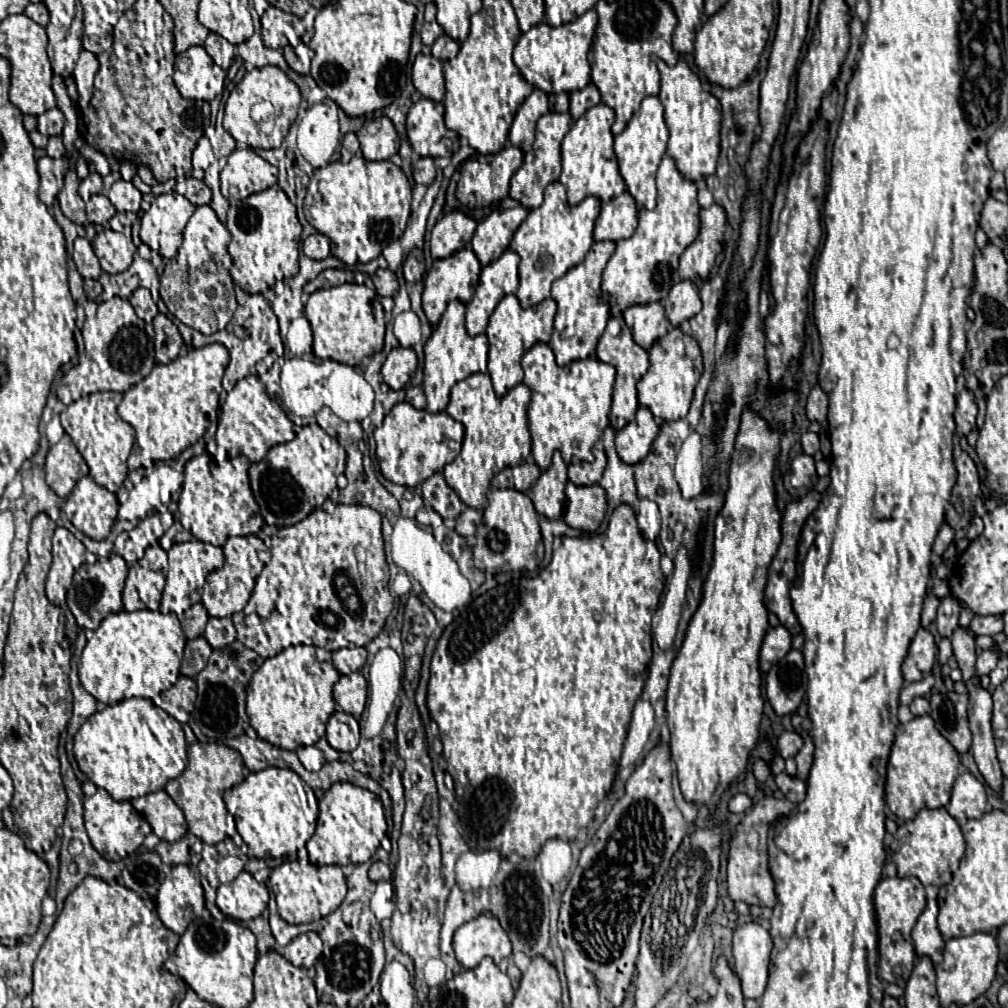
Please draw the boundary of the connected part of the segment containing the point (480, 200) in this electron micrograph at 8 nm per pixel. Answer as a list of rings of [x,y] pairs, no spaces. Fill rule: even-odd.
[[[508,144],[498,154],[492,154],[492,156],[474,154],[470,160],[466,160],[460,168],[460,180],[456,184],[456,202],[460,204],[460,208],[468,212],[474,208],[490,208],[492,204],[498,204],[502,198],[506,198],[510,188],[510,178],[520,168],[522,158],[524,158],[524,152]]]

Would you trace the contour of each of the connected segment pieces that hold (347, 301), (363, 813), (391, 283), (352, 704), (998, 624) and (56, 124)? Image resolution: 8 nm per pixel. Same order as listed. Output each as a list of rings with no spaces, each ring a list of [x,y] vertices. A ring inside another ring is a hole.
[[[340,284],[320,288],[306,302],[306,318],[314,332],[314,354],[348,366],[358,366],[366,356],[382,350],[384,344],[384,310],[376,290],[360,284]]]
[[[350,782],[334,784],[319,800],[318,807],[316,832],[306,844],[312,864],[346,866],[368,862],[378,850],[380,841],[387,836],[387,823],[380,798]]]
[[[378,268],[372,276],[372,282],[380,296],[396,296],[396,292],[398,292],[398,280],[392,270]]]
[[[362,672],[340,676],[340,680],[334,686],[334,700],[344,712],[352,714],[354,718],[360,718],[360,714],[364,712],[366,698],[368,698],[368,682],[362,676]]]
[[[974,616],[970,622],[970,632],[974,636],[986,634],[986,636],[996,636],[1004,630],[1002,616]]]
[[[52,108],[52,110],[44,112],[42,116],[38,116],[38,132],[46,134],[46,136],[62,134],[64,124],[66,124],[66,118],[58,108]]]

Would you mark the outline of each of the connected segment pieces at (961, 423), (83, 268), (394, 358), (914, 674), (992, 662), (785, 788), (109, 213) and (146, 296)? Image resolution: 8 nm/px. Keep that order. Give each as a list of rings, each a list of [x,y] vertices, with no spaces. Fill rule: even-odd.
[[[963,390],[957,396],[954,420],[958,436],[967,436],[972,428],[974,428],[976,404],[974,404],[972,394],[968,390]]]
[[[76,238],[74,240],[74,262],[76,262],[76,268],[82,274],[82,278],[98,280],[102,276],[98,258],[92,250],[92,244],[86,238]]]
[[[394,348],[384,366],[382,366],[382,376],[384,376],[384,382],[392,388],[392,390],[400,390],[400,388],[406,388],[410,378],[414,376],[416,372],[416,366],[418,366],[418,358],[416,358],[416,352],[412,348]]]
[[[920,628],[908,648],[908,656],[902,664],[902,676],[906,682],[924,680],[936,662],[936,642],[934,636]]]
[[[994,644],[990,650],[984,650],[984,652],[978,656],[978,660],[976,660],[976,672],[978,672],[978,676],[990,674],[990,672],[996,668],[998,660],[1000,660],[1000,650],[998,650],[996,644]]]
[[[782,772],[782,774],[774,776],[774,778],[776,778],[778,788],[782,790],[782,794],[784,794],[790,802],[798,804],[798,802],[802,802],[802,800],[806,798],[806,784],[804,784],[800,778],[790,776],[790,774],[786,774],[786,772]]]
[[[96,194],[86,202],[86,214],[88,214],[88,222],[106,226],[108,220],[116,214],[116,208],[104,194]]]
[[[138,288],[129,298],[137,316],[147,324],[151,324],[157,315],[158,307],[152,299],[150,291],[146,288]]]

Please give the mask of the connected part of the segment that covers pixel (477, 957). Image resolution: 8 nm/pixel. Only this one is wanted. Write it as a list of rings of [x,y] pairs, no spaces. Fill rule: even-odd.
[[[480,914],[454,932],[454,952],[464,968],[476,968],[486,956],[496,964],[508,958],[512,954],[512,944],[492,914]]]

